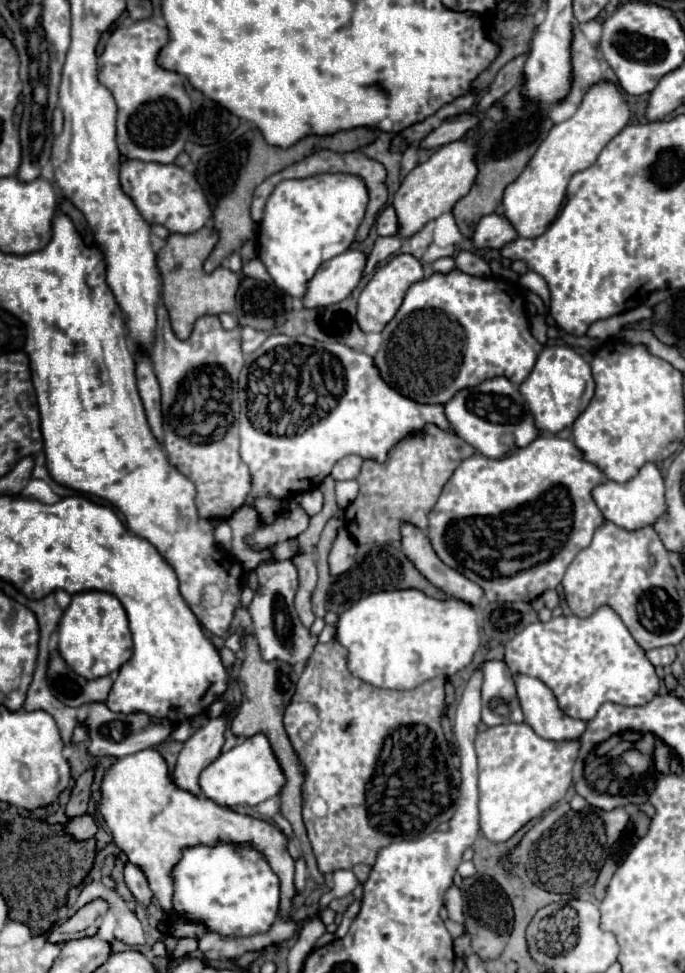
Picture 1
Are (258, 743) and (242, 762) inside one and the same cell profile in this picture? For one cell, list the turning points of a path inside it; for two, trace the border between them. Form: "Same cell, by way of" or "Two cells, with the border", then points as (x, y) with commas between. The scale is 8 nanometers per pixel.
Same cell, by way of (252, 754)

